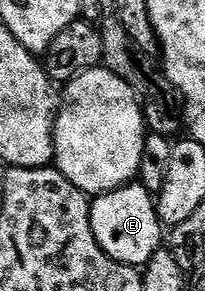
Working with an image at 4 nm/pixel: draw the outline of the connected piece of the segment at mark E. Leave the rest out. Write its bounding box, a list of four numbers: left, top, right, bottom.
[91,183,165,266]

